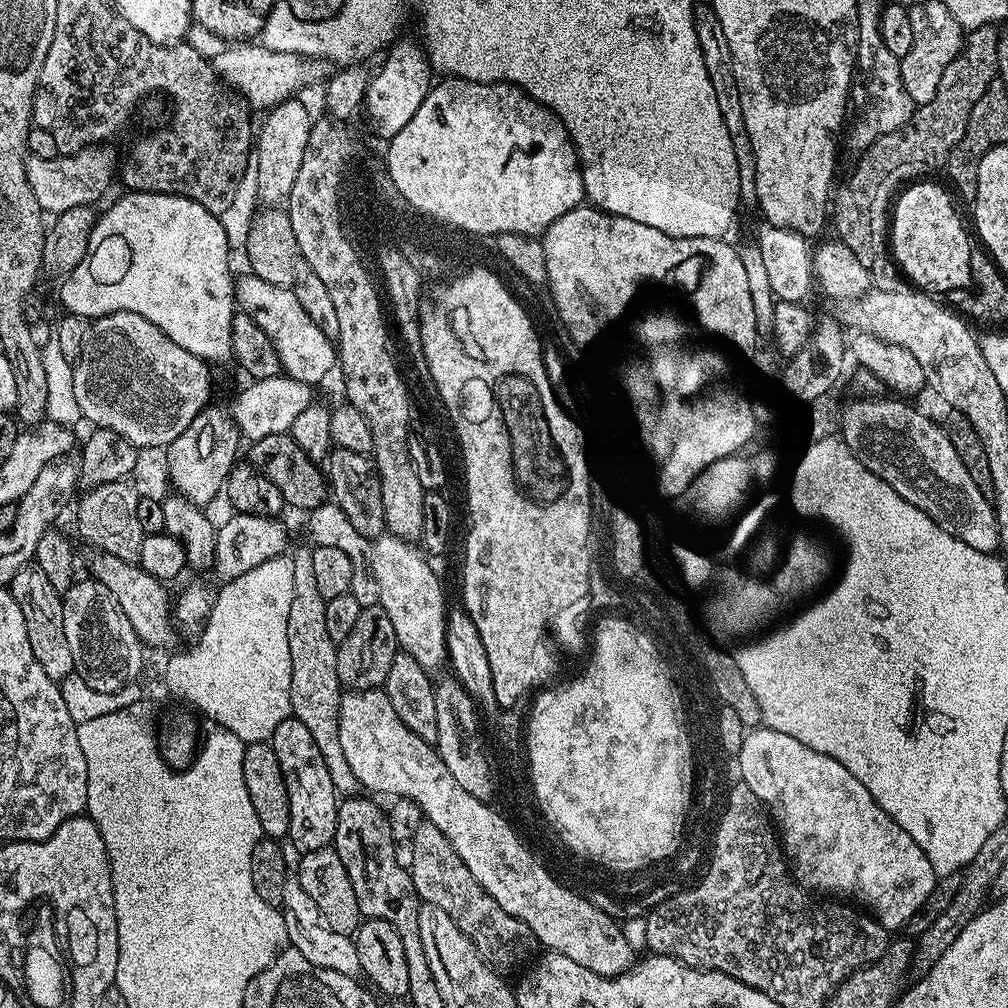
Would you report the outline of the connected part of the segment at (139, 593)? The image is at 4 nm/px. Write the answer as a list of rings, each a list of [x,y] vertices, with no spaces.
[[[104,553],[93,555],[90,564],[91,575],[102,582],[114,598],[122,606],[122,614],[130,618],[130,626],[138,634],[140,643],[145,646],[153,644],[156,648],[164,648],[172,640],[172,628],[174,620],[170,615],[170,594],[163,583],[154,579],[150,574],[143,572],[135,563],[122,558],[114,558],[113,555]]]

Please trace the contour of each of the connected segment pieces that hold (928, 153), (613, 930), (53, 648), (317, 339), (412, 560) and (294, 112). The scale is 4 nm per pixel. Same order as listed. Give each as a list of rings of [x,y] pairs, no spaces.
[[[993,25],[973,28],[967,33],[964,47],[953,58],[942,80],[938,84],[934,98],[919,105],[912,113],[912,119],[896,132],[886,134],[872,143],[866,151],[859,153],[852,173],[844,180],[844,185],[834,192],[834,203],[830,208],[831,223],[836,223],[835,235],[854,254],[862,266],[875,269],[876,263],[890,248],[890,201],[901,186],[924,178],[927,172],[936,172],[947,165],[950,150],[958,146],[964,125],[974,110],[974,102],[986,94],[986,86],[997,79],[996,47],[998,31]]]
[[[371,688],[365,692],[345,691],[340,697],[338,706],[338,742],[342,742],[342,754],[346,754],[346,763],[354,770],[354,778],[361,789],[369,788],[372,792],[381,792],[387,798],[413,800],[420,808],[423,819],[434,825],[450,842],[450,846],[462,858],[464,865],[474,874],[476,881],[514,918],[526,922],[532,935],[541,945],[545,944],[548,952],[557,952],[578,966],[586,966],[599,976],[620,976],[628,971],[634,963],[634,949],[621,932],[621,925],[603,910],[598,909],[584,896],[572,891],[556,878],[547,867],[545,869],[532,857],[532,852],[520,841],[520,836],[508,825],[504,816],[499,816],[485,801],[466,794],[458,786],[454,774],[442,762],[439,752],[433,745],[427,744],[421,736],[414,734],[398,718],[398,710],[382,690]]]
[[[35,566],[18,570],[14,574],[10,591],[14,602],[22,606],[22,614],[26,618],[26,634],[30,638],[30,650],[34,650],[34,658],[38,658],[38,666],[46,670],[51,680],[57,682],[73,675],[74,654],[70,654],[70,646],[66,643],[66,630],[62,626],[62,606],[64,601],[61,593],[50,586],[46,574]]]
[[[245,274],[241,280],[239,277],[235,286],[239,311],[245,312],[254,318],[254,322],[258,322],[258,326],[262,326],[266,338],[270,338],[274,350],[278,352],[283,375],[303,384],[319,386],[334,372],[338,364],[338,353],[333,337],[322,334],[322,330],[314,326],[314,321],[307,316],[306,310],[302,310],[291,288],[270,286],[268,282],[262,282],[262,278],[251,274]]]
[[[391,534],[377,536],[375,540],[371,541],[368,550],[368,565],[374,574],[374,582],[378,582],[379,607],[386,610],[386,618],[390,618],[390,622],[394,625],[399,651],[410,654],[410,658],[414,658],[414,662],[418,662],[418,666],[435,670],[440,663],[443,665],[448,658],[448,647],[446,646],[448,608],[446,603],[444,604],[444,588],[440,585],[435,570],[424,561],[425,553],[416,547],[415,543]]]
[[[289,98],[276,105],[267,113],[264,121],[259,121],[254,136],[254,167],[256,170],[256,199],[264,206],[280,206],[287,201],[290,190],[294,190],[294,178],[298,178],[298,169],[302,167],[302,154],[306,154],[306,142],[310,142],[310,130],[313,117],[308,116],[308,108],[300,98]]]

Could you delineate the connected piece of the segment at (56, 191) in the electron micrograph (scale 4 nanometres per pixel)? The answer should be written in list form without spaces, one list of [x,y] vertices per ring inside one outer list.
[[[104,146],[84,148],[72,156],[56,156],[52,160],[43,160],[29,155],[25,159],[26,182],[38,200],[40,211],[45,214],[59,214],[74,207],[95,205],[95,200],[112,184],[112,176],[118,172],[118,152]]]

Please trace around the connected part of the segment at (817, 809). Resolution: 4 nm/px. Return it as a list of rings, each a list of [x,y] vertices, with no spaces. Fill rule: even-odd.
[[[757,726],[745,731],[742,750],[738,757],[739,779],[770,813],[778,825],[778,839],[790,869],[790,875],[801,888],[812,892],[825,892],[828,896],[849,896],[857,905],[863,906],[885,930],[903,929],[914,914],[930,897],[936,887],[938,873],[932,869],[930,858],[874,802],[870,790],[834,758],[818,754],[798,742],[796,736],[782,734],[778,728]]]

